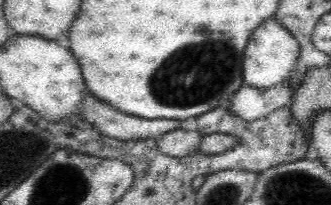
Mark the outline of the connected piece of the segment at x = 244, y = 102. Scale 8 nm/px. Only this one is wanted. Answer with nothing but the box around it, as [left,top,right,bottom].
[229,81,296,121]

